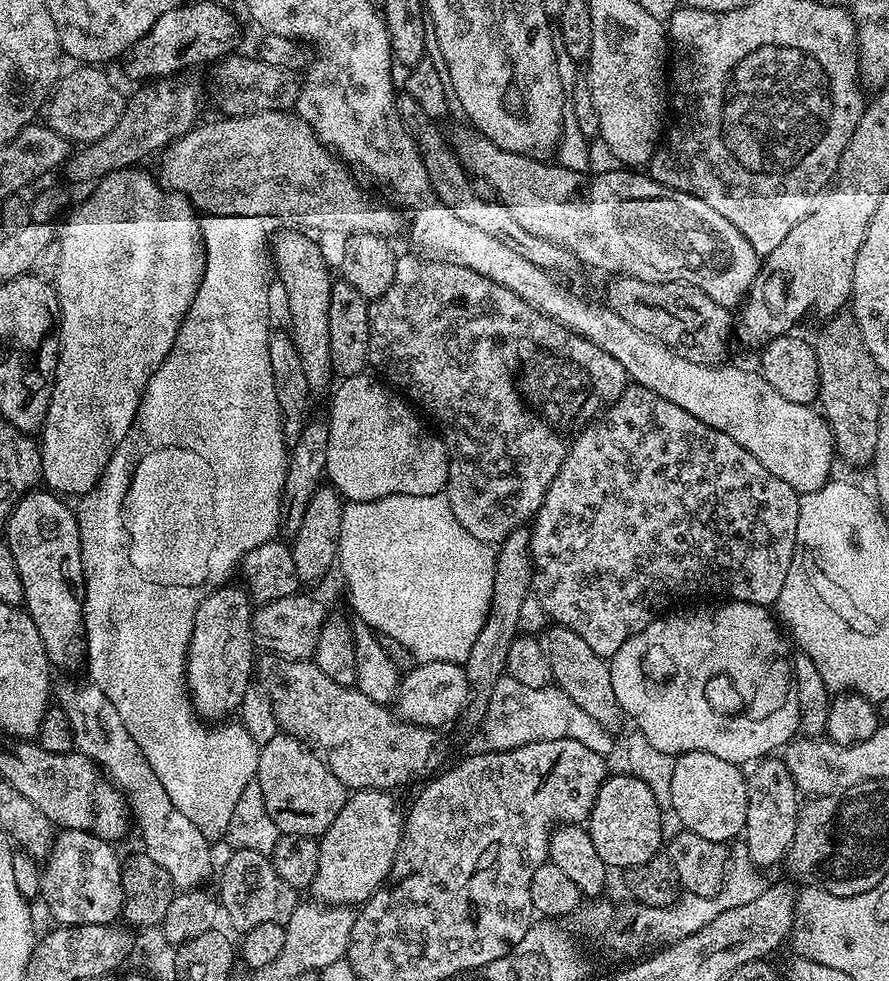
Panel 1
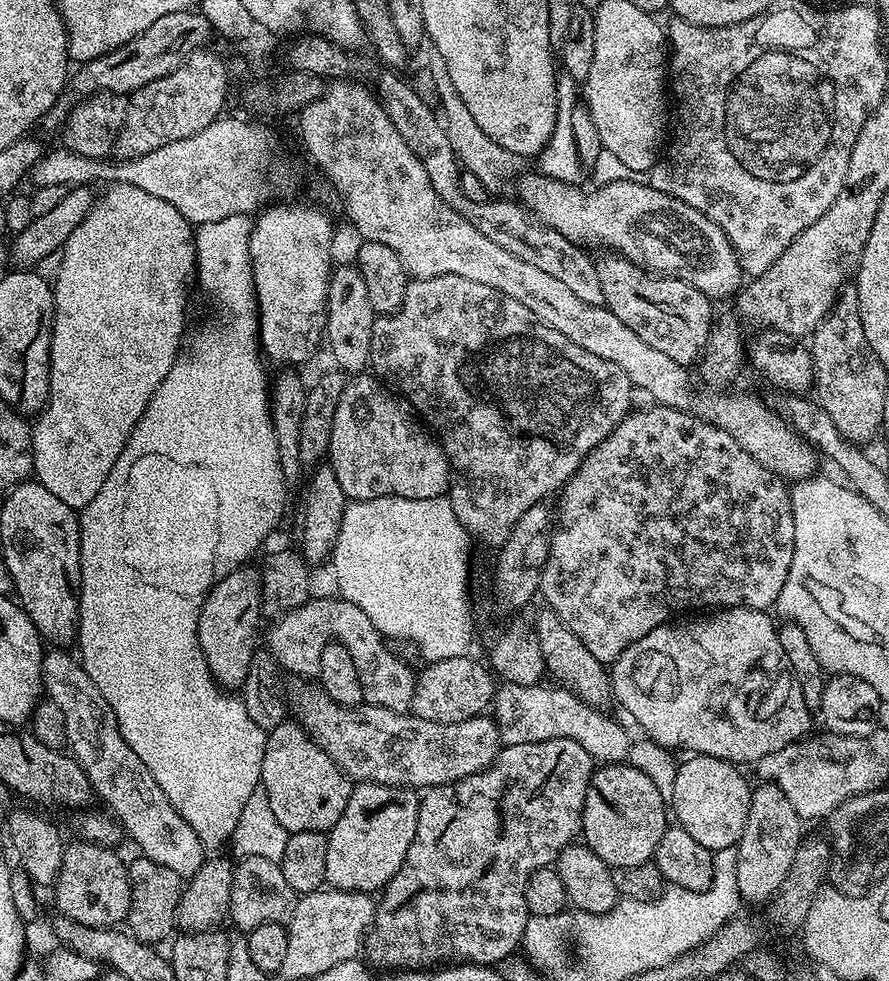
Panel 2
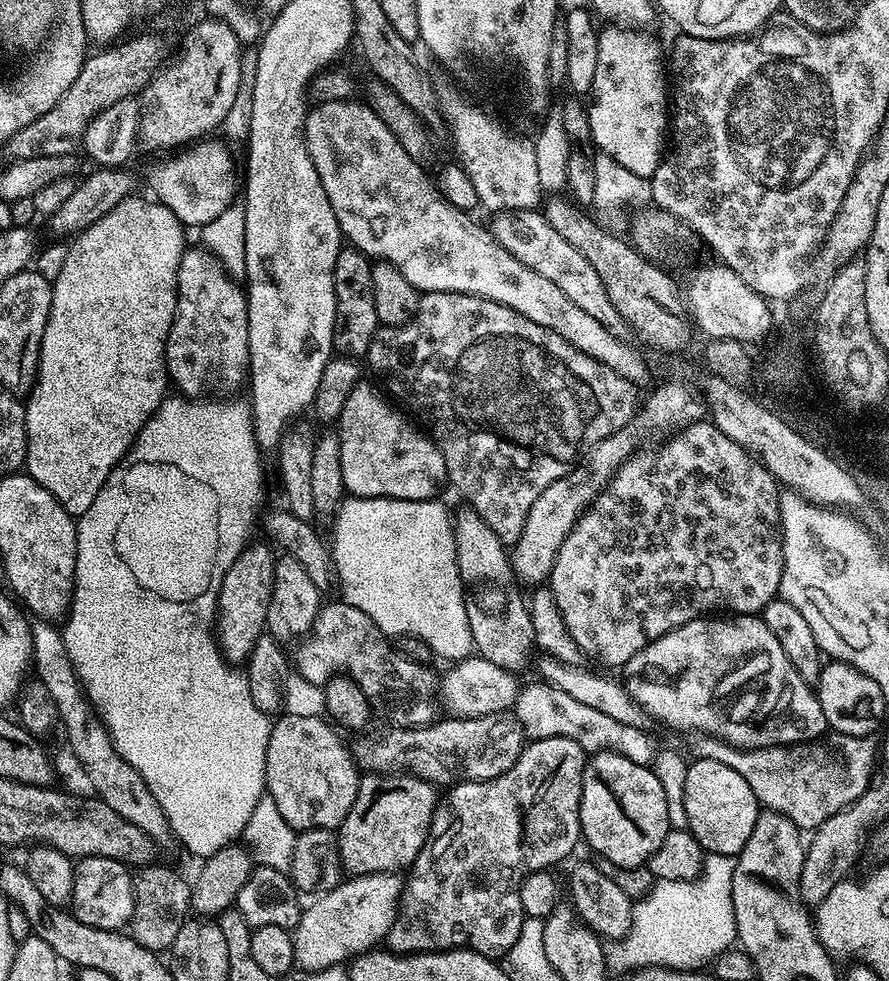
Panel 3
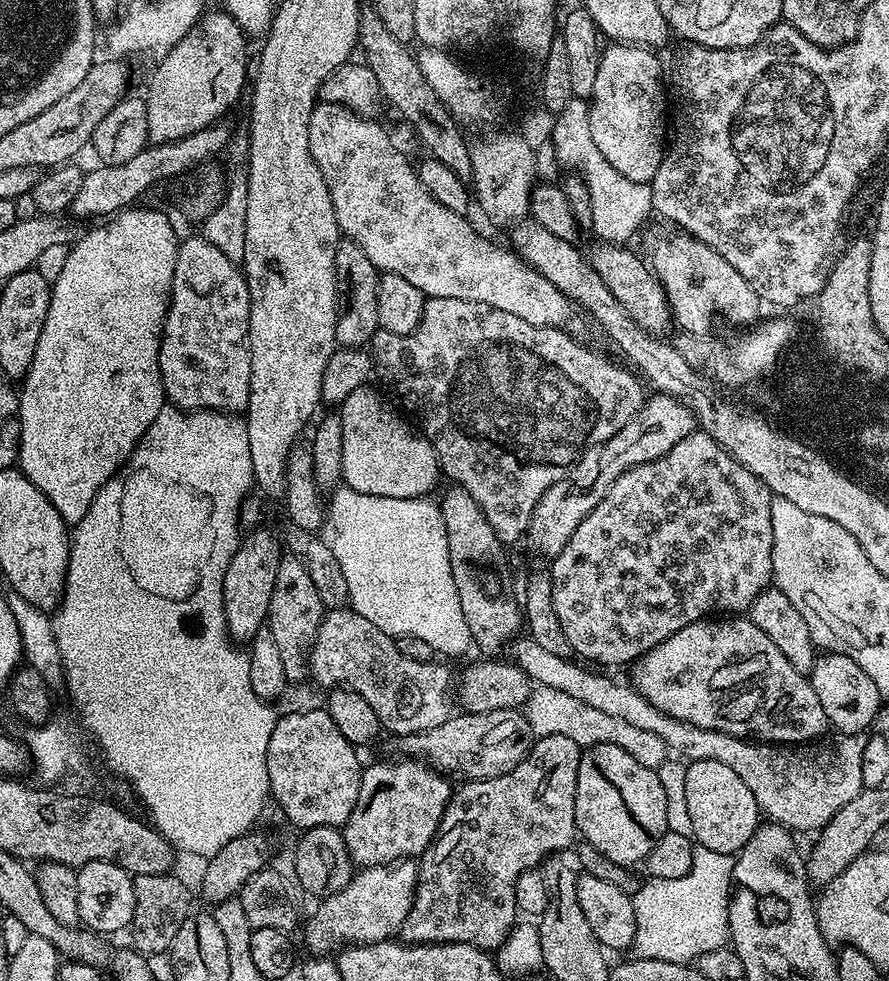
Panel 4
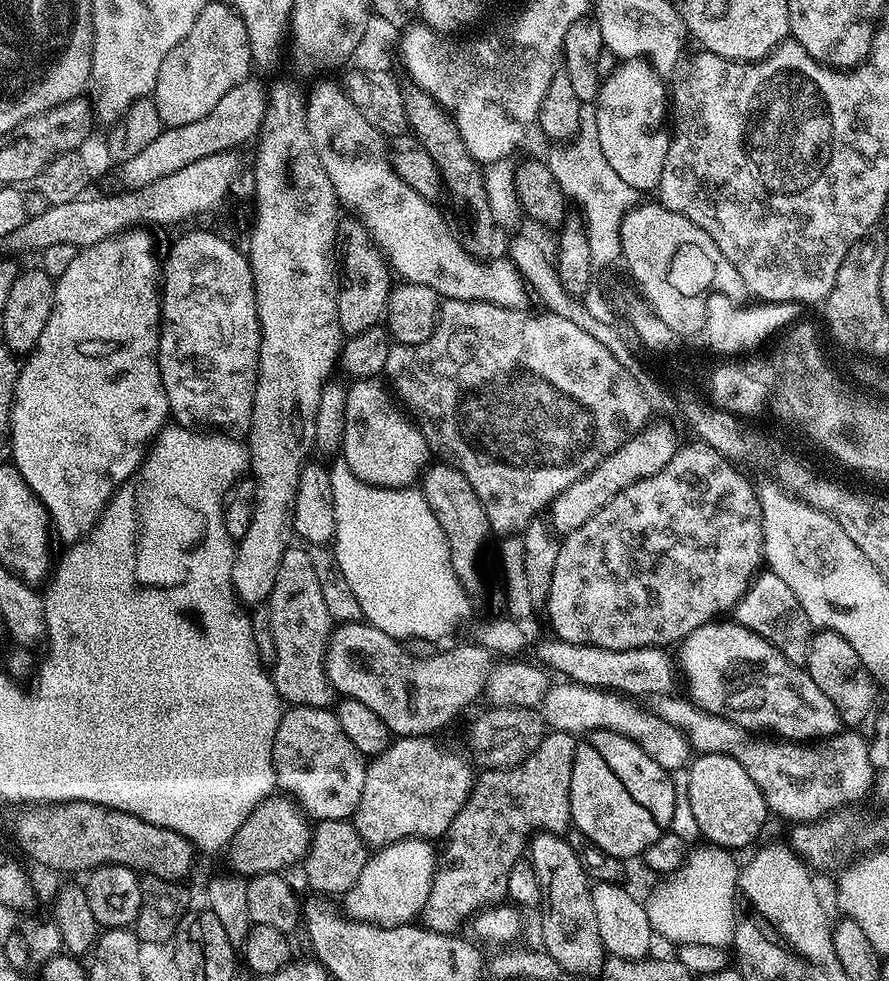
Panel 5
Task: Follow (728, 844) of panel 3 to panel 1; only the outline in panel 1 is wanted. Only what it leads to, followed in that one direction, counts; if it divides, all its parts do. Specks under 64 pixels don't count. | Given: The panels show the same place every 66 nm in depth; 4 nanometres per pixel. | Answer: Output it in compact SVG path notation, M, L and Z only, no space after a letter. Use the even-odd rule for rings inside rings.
M685 752L675 757L675 762L674 778L670 778L670 808L684 823L681 825L715 844L724 844L735 836L737 839L744 830L748 801L748 781L741 765L705 752Z

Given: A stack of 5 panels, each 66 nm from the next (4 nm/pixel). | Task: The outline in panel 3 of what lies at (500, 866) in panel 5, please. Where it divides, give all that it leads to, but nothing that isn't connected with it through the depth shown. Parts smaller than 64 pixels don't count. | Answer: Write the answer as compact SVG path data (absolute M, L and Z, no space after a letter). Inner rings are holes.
M542 738L525 743L520 751L519 758L506 770L506 774L498 774L498 778L490 778L482 782L466 782L454 784L447 789L448 797L441 799L436 806L435 815L432 818L432 827L428 830L428 841L422 846L422 850L416 855L416 861L411 864L410 871L402 884L402 891L398 899L396 917L388 930L386 944L391 951L397 954L415 954L417 952L451 952L453 948L469 948L471 952L477 952L483 956L493 958L507 957L510 946L518 942L518 930L522 930L522 922L525 920L522 910L522 898L520 897L520 884L531 872L542 872L551 869L551 864L564 860L576 848L576 843L581 843L580 835L580 795L582 794L582 778L584 777L584 765L586 753L578 742L570 738Z

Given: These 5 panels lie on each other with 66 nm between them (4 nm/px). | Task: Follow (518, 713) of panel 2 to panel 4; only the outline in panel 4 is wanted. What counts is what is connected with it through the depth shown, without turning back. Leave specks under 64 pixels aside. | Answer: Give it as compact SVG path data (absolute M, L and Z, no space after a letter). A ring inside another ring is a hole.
M543 686L533 687L528 693L528 700L522 705L522 711L532 728L533 737L562 734L562 738L574 738L574 742L581 746L594 744L622 746L626 754L638 758L638 762L642 762L647 768L657 769L666 759L666 745L658 734L652 734L650 730L642 730L631 722L624 722L622 718L616 718L614 714L596 710L594 706L588 706L586 702L572 698L570 694L564 694L562 690Z

